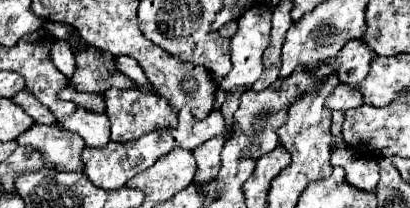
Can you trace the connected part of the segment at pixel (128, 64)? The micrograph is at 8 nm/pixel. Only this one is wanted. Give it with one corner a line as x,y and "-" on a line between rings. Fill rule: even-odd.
119,56
117,58
117,70
123,72
123,74
127,74
129,78
133,78
137,82
145,82
147,80
145,74
143,74
143,70
139,68
139,64
133,58
129,58
129,56

